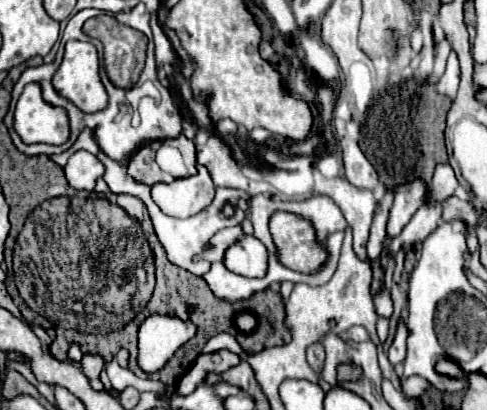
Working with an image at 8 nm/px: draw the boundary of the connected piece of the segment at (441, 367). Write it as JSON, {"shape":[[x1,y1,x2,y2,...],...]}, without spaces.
{"shape":[[445,358,437,362,435,369,437,370,437,372,443,375,450,376,450,372,454,372,453,376,455,378,462,377,461,368,459,368,459,366,457,366,457,364,455,364,451,360,445,360]]}

